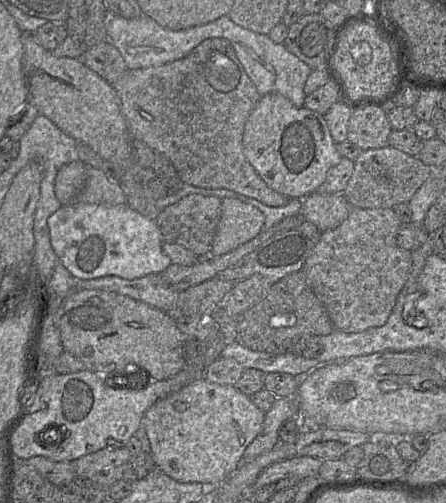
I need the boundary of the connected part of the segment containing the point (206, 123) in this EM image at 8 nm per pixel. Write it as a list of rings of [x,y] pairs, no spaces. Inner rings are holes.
[[[224,38],[206,39],[182,59],[158,67],[127,69],[111,84],[119,96],[121,111],[132,137],[167,157],[184,183],[232,190],[271,207],[281,207],[288,202],[287,197],[268,187],[244,155],[242,140],[245,123],[261,96],[239,62],[230,41]]]

